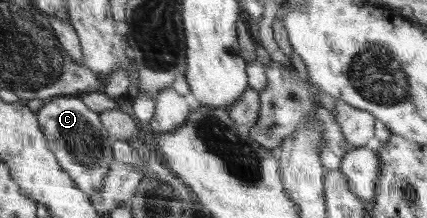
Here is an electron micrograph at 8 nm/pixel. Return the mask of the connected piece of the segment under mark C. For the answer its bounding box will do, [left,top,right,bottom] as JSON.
[37,96,115,195]

